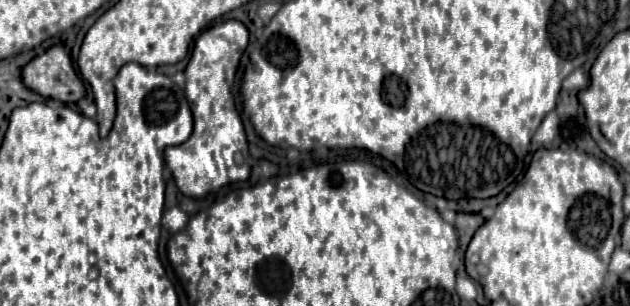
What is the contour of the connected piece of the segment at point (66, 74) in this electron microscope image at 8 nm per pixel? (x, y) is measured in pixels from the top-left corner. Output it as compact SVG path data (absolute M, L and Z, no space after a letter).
M55 45L23 67L23 83L47 99L77 103L85 97L85 83L77 75L69 53Z

